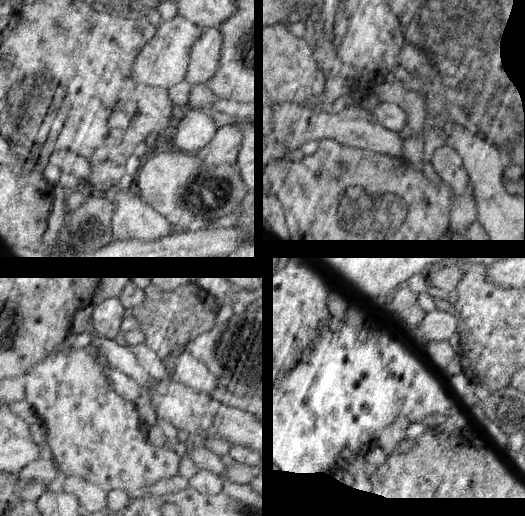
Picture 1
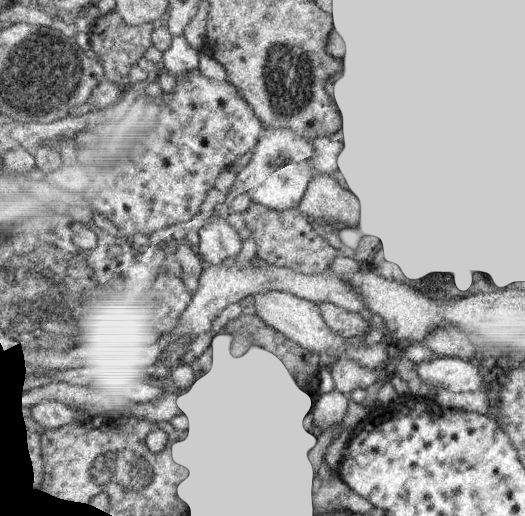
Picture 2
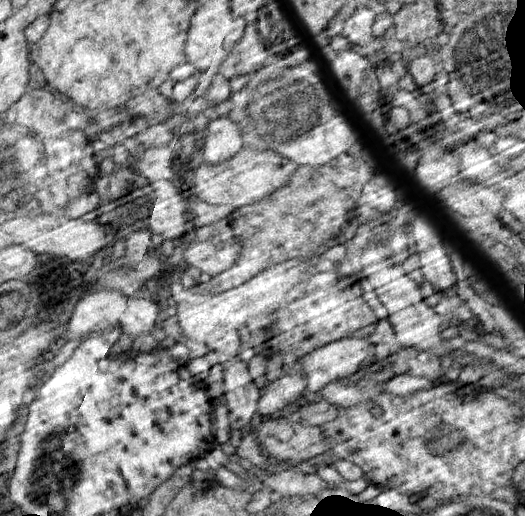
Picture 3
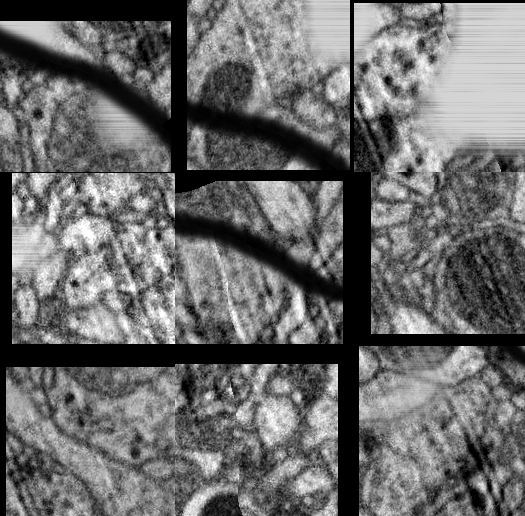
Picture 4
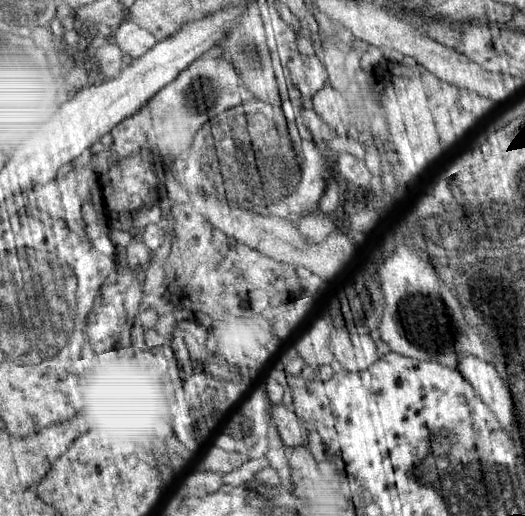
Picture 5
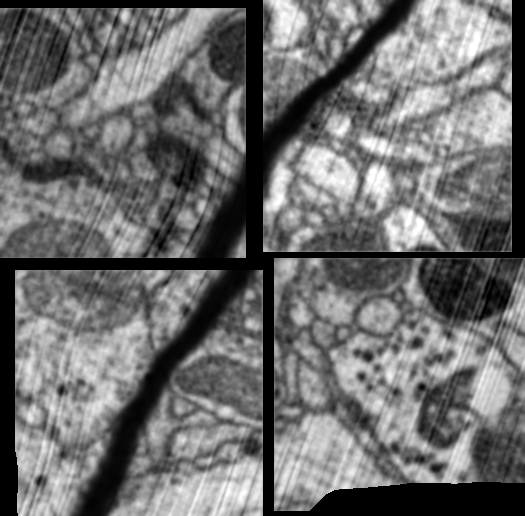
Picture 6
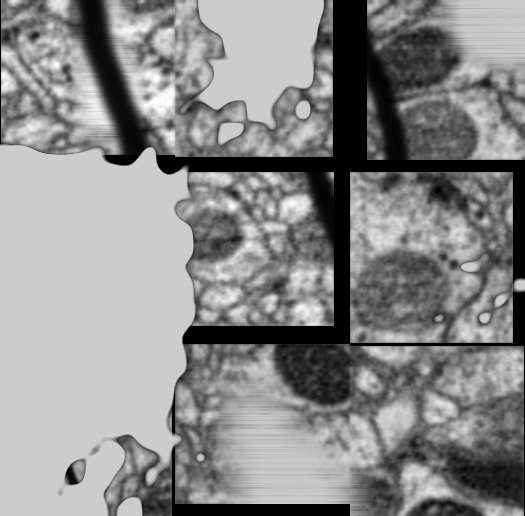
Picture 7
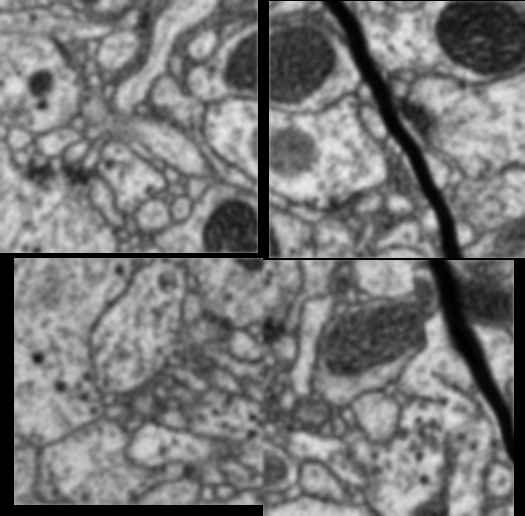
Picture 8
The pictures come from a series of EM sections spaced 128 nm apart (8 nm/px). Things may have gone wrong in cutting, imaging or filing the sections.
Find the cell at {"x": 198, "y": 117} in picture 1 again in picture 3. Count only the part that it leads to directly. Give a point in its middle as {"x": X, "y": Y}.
{"x": 221, "y": 141}

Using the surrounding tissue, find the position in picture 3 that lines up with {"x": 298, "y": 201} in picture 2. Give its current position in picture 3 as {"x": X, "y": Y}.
{"x": 290, "y": 161}

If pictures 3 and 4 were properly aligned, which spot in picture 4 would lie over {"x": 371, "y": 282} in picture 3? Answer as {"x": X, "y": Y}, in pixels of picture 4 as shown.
{"x": 492, "y": 508}

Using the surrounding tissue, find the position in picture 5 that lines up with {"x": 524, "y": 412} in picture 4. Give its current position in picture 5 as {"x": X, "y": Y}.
{"x": 140, "y": 246}

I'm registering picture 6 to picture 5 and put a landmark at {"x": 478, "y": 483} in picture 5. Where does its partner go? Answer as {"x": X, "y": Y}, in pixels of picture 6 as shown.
{"x": 505, "y": 441}

